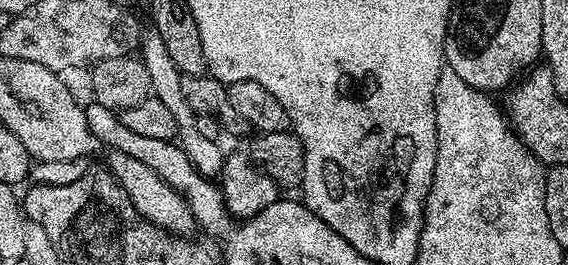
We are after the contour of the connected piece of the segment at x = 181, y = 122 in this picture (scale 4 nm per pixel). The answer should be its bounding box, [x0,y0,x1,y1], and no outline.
[139,27,225,178]

